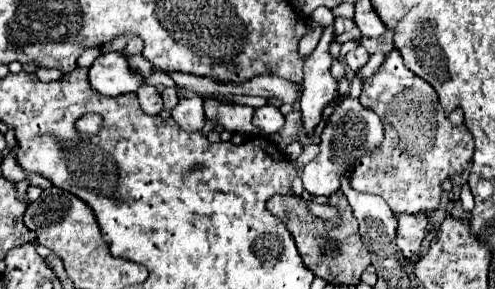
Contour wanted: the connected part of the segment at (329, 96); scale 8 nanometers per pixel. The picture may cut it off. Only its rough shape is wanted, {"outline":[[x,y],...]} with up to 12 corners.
{"outline":[[333,26],[305,58],[299,104],[307,134],[337,96],[329,52]]}

